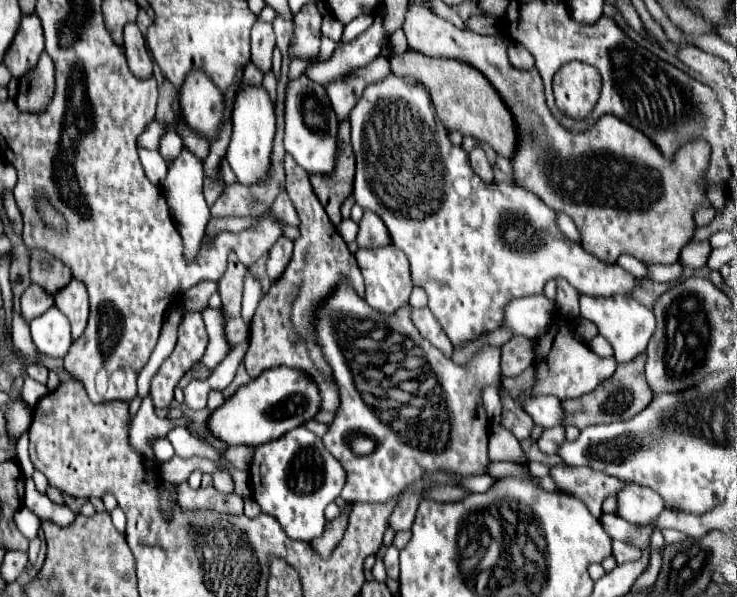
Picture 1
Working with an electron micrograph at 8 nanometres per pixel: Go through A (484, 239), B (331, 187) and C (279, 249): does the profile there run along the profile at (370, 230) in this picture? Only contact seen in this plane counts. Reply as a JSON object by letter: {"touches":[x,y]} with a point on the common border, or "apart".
{"A":{"touches":[381,221]},"B":"apart","C":"apart"}

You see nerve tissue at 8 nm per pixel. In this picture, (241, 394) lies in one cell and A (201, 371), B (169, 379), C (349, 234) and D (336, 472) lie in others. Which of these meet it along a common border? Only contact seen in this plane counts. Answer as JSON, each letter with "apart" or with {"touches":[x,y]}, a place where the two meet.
{"A":"apart","B":"apart","C":"apart","D":{"touches":[279,436]}}

